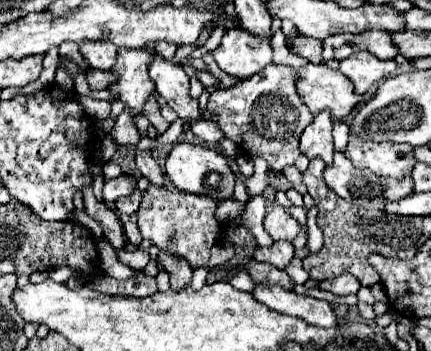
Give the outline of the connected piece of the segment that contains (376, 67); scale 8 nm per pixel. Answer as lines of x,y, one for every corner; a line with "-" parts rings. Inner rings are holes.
356,52
340,60
340,72
352,80
356,94
366,94
374,82
392,76
396,70
398,62
380,60
368,52

